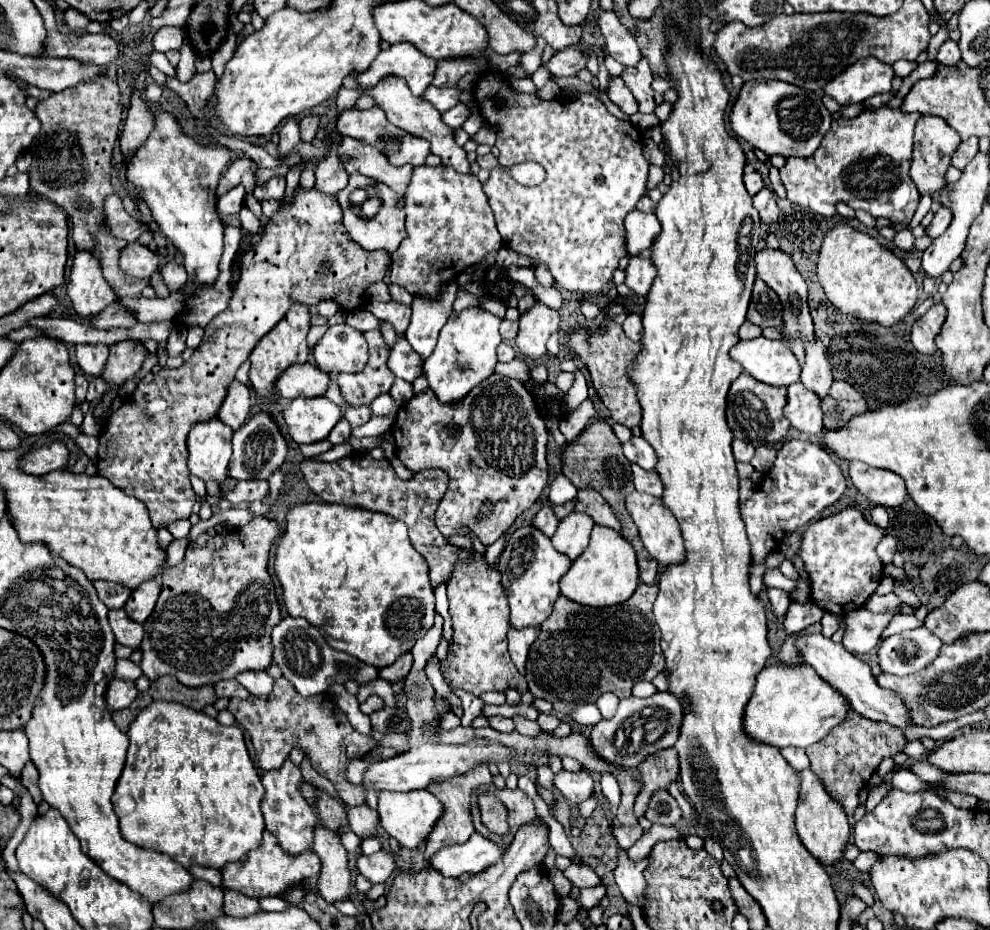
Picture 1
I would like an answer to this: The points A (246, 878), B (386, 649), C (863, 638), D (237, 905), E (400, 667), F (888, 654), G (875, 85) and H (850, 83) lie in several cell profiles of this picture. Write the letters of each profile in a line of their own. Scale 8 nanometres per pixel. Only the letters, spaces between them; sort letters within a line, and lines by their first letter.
A
B
C
D
E
F
G H

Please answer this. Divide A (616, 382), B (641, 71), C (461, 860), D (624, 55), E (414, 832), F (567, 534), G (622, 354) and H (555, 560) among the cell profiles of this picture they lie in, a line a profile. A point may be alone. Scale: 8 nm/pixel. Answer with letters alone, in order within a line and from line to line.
A G
B
C
D
E
F
H

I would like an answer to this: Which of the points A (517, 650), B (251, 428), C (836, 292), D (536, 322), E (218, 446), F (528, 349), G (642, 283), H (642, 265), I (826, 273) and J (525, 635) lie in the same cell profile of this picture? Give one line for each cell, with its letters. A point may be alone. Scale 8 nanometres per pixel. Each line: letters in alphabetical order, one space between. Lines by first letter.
A J
B
C I
D F
E
G H

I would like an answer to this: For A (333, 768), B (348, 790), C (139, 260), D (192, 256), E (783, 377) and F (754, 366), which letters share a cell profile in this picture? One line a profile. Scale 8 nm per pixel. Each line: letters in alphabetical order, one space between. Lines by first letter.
A B
C
D
E F

